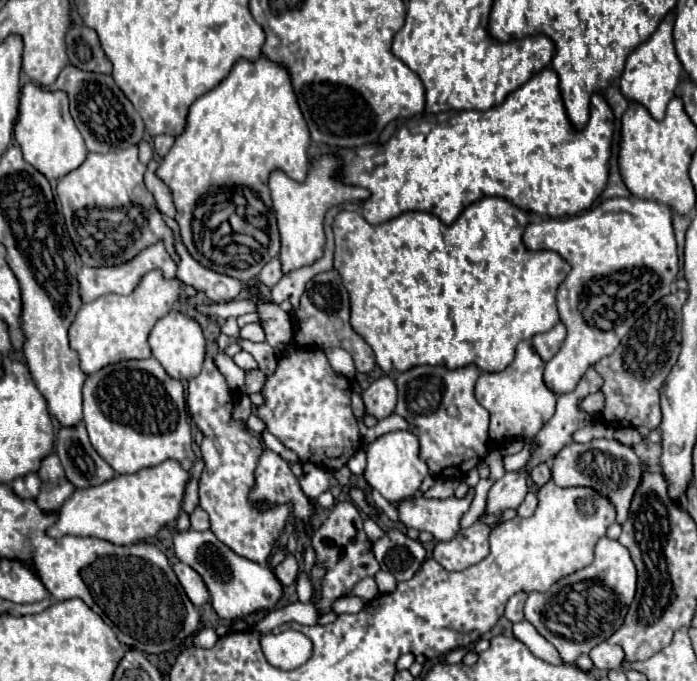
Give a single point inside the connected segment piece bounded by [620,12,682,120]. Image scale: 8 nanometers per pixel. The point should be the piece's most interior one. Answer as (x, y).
(652, 73)

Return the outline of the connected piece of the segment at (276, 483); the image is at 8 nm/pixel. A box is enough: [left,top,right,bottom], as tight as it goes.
[252,450,312,522]

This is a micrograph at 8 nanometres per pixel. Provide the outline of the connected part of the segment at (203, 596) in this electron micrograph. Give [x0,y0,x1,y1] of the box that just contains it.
[174,562,210,608]

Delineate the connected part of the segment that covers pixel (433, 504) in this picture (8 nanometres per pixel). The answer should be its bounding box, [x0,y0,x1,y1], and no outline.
[398,490,474,540]

